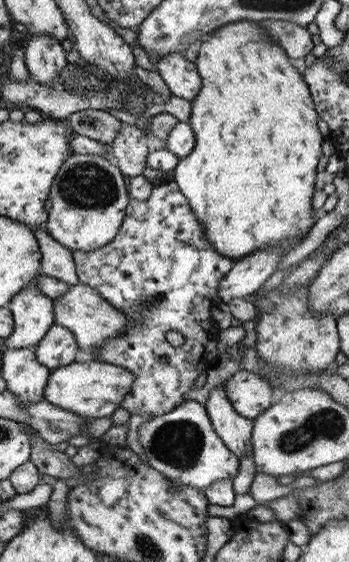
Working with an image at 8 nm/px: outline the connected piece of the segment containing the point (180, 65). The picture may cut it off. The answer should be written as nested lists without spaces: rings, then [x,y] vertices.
[[[182,53],[162,56],[155,67],[171,95],[188,101],[197,95],[201,86],[201,77],[195,65],[186,60]]]

